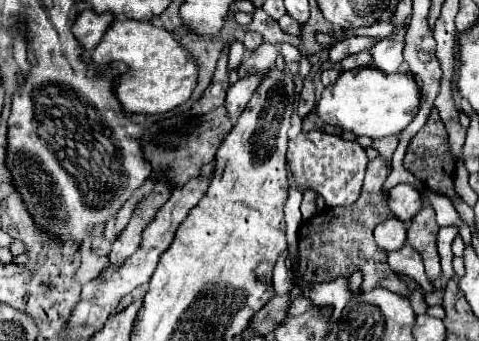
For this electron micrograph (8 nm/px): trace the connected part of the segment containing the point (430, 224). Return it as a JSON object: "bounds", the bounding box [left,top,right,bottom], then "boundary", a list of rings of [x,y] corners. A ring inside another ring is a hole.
{"bounds":[408,201,442,281],"boundary":[[[424,201],[422,211],[410,221],[408,227],[408,245],[414,247],[424,261],[426,275],[430,281],[436,281],[442,273],[440,269],[440,257],[436,251],[436,233],[438,233],[438,223],[434,219],[434,209],[428,201]]]}

